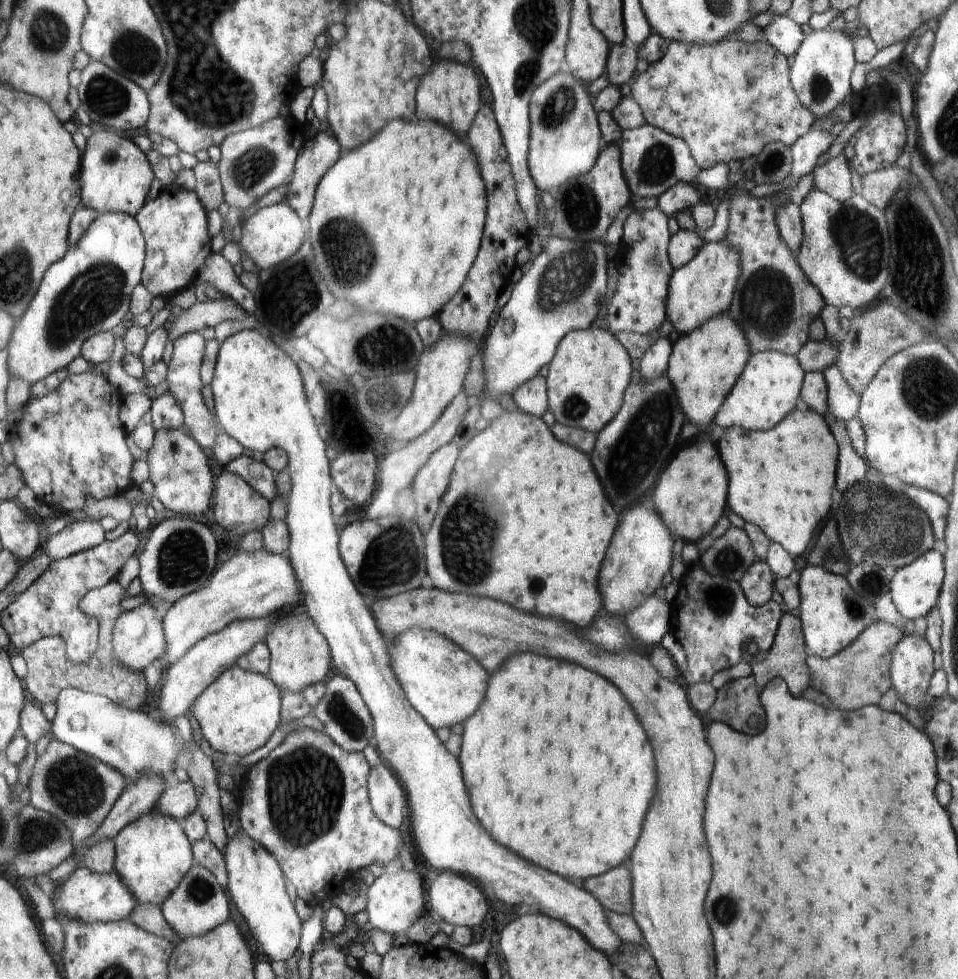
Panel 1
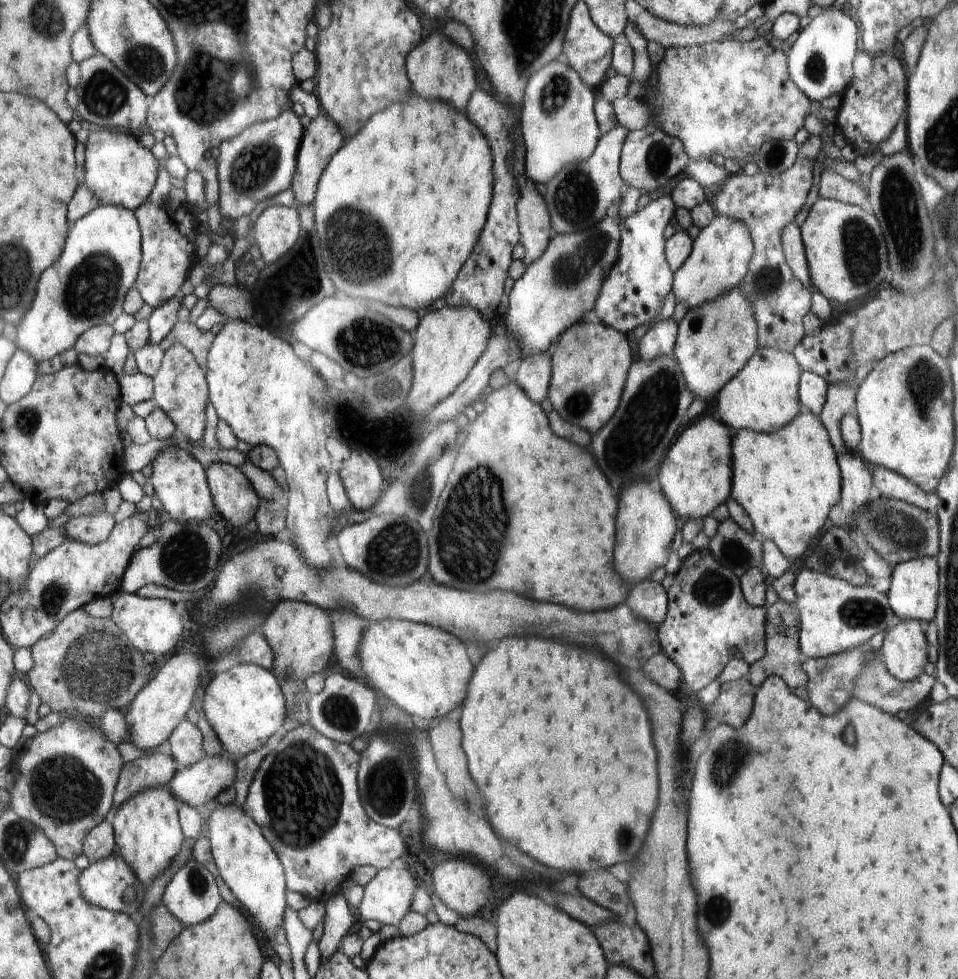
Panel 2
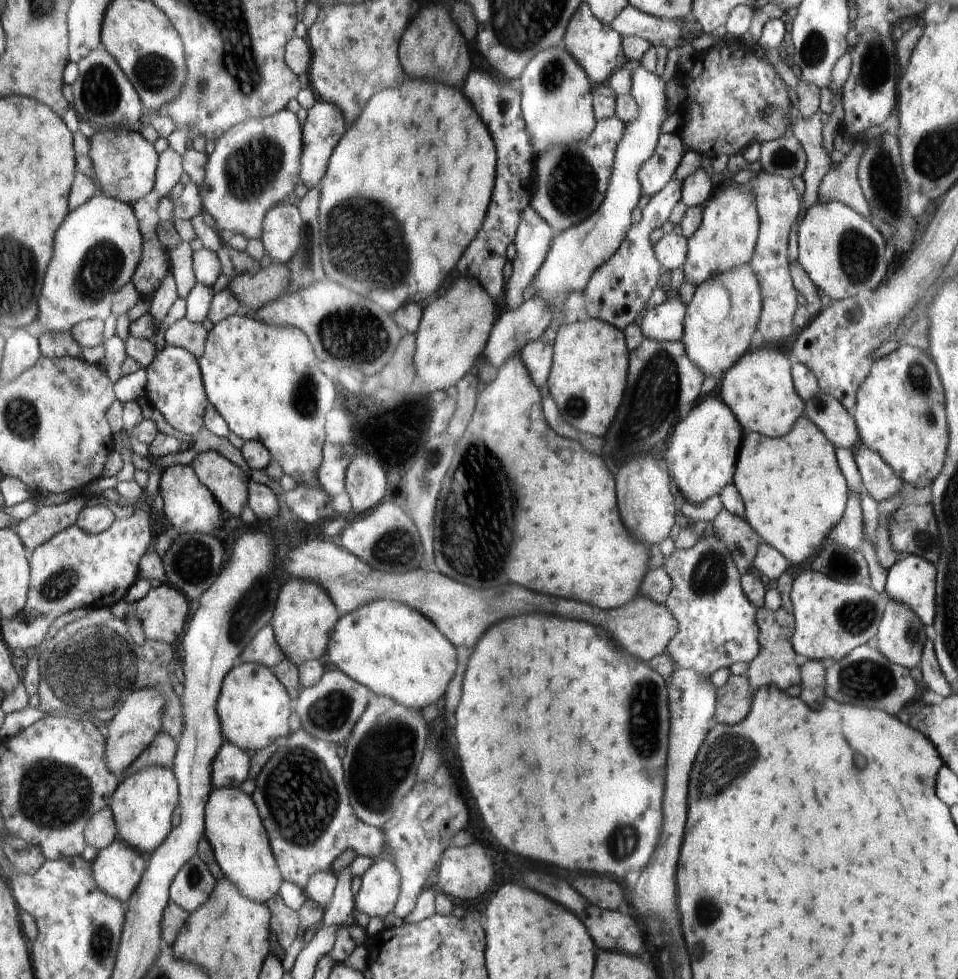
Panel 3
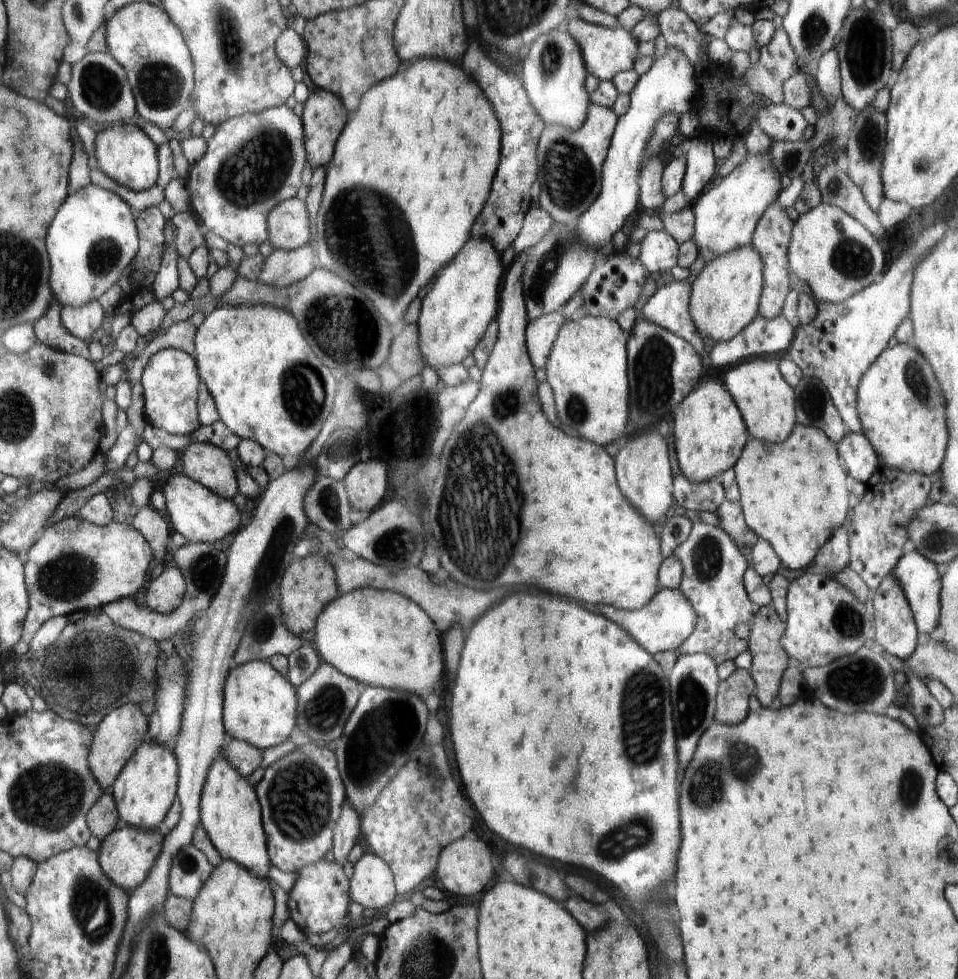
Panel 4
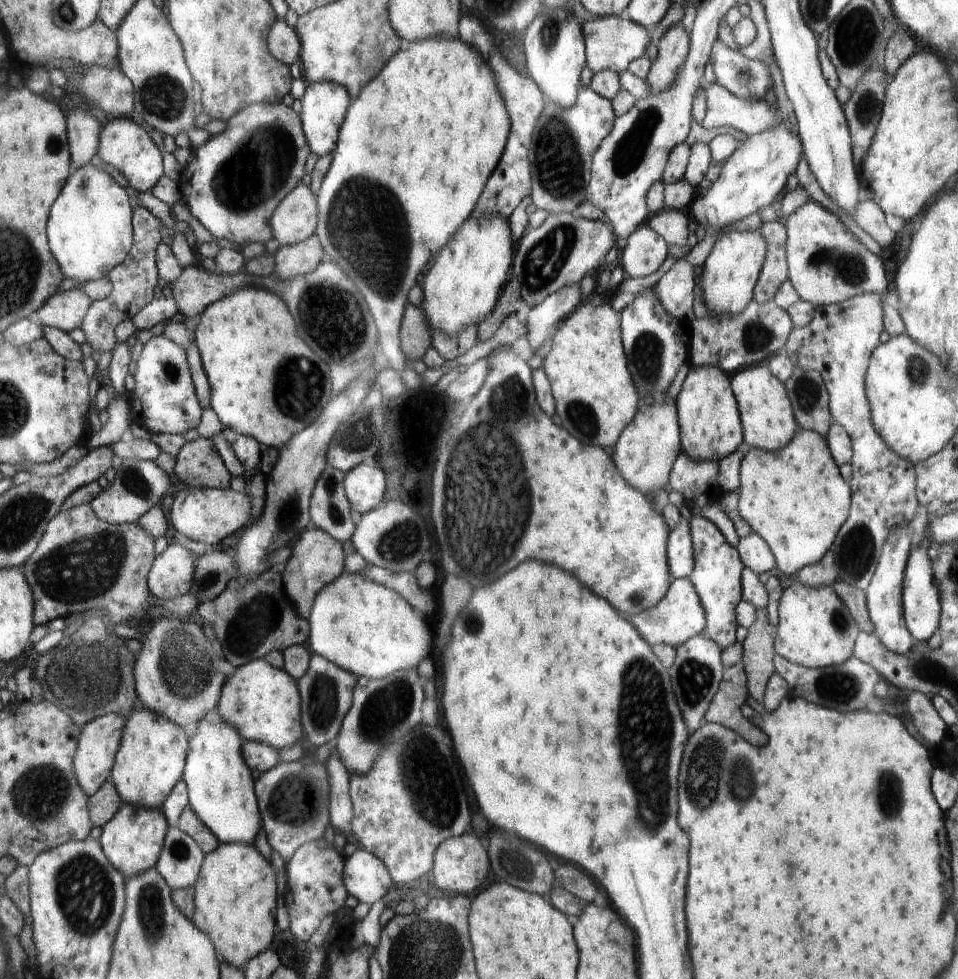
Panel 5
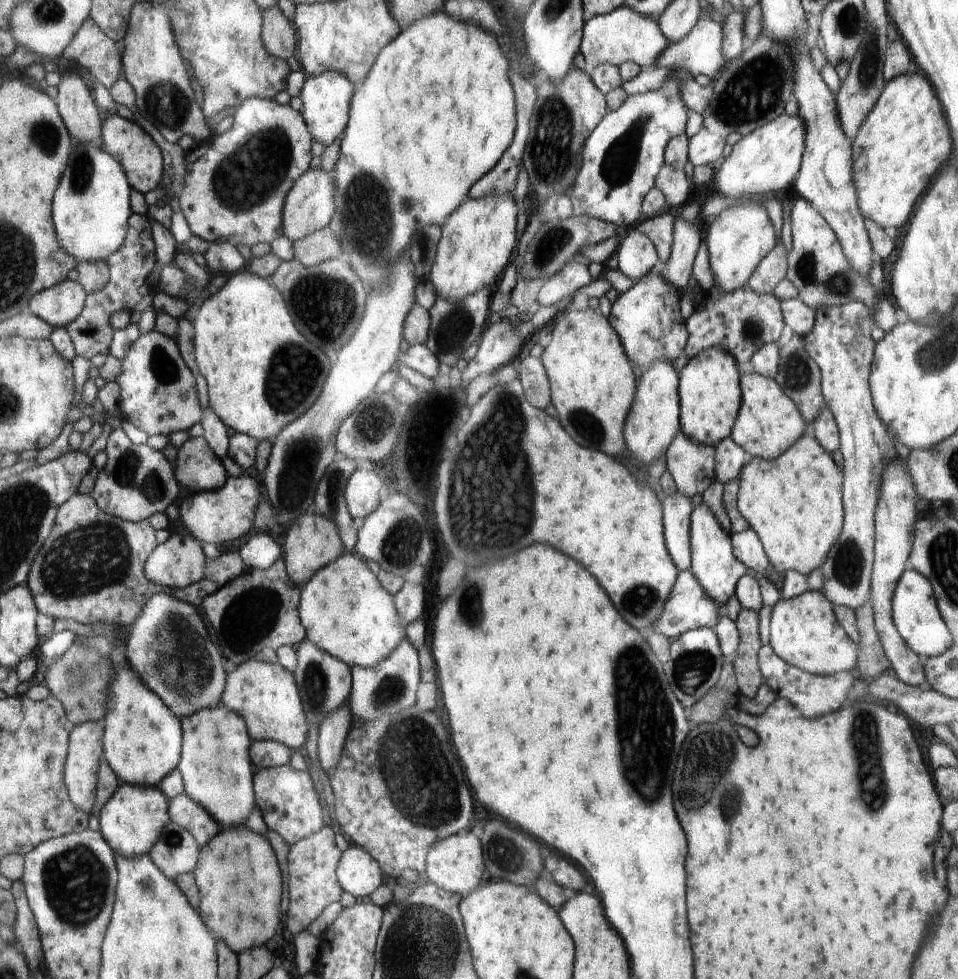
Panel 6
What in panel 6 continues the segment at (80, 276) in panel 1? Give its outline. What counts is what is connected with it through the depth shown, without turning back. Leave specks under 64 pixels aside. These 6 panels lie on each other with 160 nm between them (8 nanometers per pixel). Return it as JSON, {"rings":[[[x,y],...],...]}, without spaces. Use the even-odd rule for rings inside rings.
{"rings":[[[73,140],[74,156],[54,193],[54,228],[61,247],[78,263],[106,261],[124,244],[130,218],[130,187],[121,164],[104,148]]]}

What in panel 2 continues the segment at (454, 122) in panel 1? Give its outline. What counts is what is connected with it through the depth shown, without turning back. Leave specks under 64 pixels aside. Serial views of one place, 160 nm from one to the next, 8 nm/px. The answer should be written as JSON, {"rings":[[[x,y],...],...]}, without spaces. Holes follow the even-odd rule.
{"rings":[[[432,34],[425,43],[416,47],[414,56],[410,56],[410,82],[414,84],[414,92],[418,96],[444,100],[454,108],[464,110],[476,88],[476,74],[470,56],[460,45],[452,44],[440,34]]]}

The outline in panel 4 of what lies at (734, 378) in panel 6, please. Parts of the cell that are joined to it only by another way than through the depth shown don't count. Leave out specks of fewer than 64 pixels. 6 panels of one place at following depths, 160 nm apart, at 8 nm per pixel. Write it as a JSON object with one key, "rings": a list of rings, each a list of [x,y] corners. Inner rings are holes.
{"rings":[[[712,378],[696,384],[693,392],[682,400],[682,408],[674,412],[674,449],[679,471],[690,478],[690,482],[707,482],[733,468],[740,459],[740,452],[748,440],[745,420],[730,396]]]}

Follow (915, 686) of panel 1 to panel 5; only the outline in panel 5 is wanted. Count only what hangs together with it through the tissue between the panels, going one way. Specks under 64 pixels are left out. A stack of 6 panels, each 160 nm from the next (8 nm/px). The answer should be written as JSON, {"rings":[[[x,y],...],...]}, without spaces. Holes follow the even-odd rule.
{"rings":[[[897,527],[887,537],[883,545],[882,556],[878,567],[868,587],[865,590],[867,609],[870,620],[874,625],[874,634],[880,642],[894,654],[904,654],[913,650],[916,644],[911,632],[907,628],[904,612],[904,580],[905,568],[908,566],[910,554],[910,539],[907,527]]]}

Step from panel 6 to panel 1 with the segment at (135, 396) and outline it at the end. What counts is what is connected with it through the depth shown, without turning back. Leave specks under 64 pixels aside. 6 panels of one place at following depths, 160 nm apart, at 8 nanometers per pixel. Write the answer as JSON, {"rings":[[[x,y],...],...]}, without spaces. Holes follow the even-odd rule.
{"rings":[[[186,333],[177,338],[173,342],[172,353],[168,358],[166,380],[170,383],[168,393],[172,393],[182,407],[185,416],[183,428],[199,445],[202,445],[202,448],[212,450],[219,430],[222,432],[222,429],[218,426],[215,416],[208,411],[201,393],[203,384],[200,368],[204,364],[205,348],[205,337],[199,333]]]}

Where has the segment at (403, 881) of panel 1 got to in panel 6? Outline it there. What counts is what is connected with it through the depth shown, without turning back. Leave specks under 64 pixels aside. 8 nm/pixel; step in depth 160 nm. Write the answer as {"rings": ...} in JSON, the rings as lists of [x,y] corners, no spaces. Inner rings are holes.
{"rings":[[[358,845],[349,846],[341,854],[336,874],[344,891],[366,900],[384,882],[380,867],[368,850]]]}

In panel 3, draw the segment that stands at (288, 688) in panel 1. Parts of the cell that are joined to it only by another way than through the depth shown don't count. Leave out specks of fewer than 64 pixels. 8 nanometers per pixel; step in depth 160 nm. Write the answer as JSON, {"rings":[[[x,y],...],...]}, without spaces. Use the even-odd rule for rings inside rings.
{"rings":[[[292,578],[286,582],[286,586],[278,595],[277,610],[274,611],[273,622],[270,624],[286,659],[299,667],[305,661],[318,660],[326,654],[331,633],[340,619],[336,607],[320,585]]]}

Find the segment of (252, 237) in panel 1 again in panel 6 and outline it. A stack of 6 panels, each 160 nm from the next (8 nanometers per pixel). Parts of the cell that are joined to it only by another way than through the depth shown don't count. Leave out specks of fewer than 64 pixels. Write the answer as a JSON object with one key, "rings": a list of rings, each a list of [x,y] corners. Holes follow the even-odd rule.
{"rings":[[[320,168],[310,169],[302,175],[302,180],[297,178],[294,181],[286,195],[282,209],[283,235],[292,241],[305,239],[313,232],[328,227],[333,220],[334,211],[336,211],[336,205],[334,204],[333,176]]]}

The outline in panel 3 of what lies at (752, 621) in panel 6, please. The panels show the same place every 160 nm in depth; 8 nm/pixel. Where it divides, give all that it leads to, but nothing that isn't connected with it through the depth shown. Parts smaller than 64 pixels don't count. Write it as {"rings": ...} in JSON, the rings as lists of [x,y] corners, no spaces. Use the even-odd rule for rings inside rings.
{"rings":[[[764,606],[757,609],[756,619],[758,628],[760,628],[761,652],[752,663],[748,664],[745,672],[750,681],[751,690],[755,693],[759,688],[775,684],[784,691],[794,684],[800,684],[801,674],[798,674],[796,654],[794,654],[795,650],[792,645],[796,626],[793,613],[786,612],[784,607],[771,610]]]}

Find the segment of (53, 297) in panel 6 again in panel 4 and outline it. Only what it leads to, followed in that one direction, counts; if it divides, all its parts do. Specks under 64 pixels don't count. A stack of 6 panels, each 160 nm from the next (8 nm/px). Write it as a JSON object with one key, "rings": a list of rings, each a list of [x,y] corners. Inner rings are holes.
{"rings":[[[92,300],[90,304],[80,306],[80,308],[62,306],[60,319],[70,334],[89,342],[96,330],[105,327],[105,310],[96,300]]]}

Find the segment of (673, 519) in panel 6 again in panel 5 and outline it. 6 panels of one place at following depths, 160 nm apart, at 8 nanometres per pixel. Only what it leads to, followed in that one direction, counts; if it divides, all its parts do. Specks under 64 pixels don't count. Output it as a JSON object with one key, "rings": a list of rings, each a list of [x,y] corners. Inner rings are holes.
{"rings":[[[682,519],[670,531],[669,536],[669,571],[672,579],[689,578],[693,571],[693,548],[690,527]]]}

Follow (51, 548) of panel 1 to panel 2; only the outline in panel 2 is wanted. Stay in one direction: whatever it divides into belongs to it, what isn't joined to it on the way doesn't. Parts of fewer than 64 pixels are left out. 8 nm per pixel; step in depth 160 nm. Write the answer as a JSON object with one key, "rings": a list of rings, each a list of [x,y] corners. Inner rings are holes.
{"rings":[[[105,511],[92,516],[70,517],[64,528],[65,535],[70,541],[97,545],[108,539],[116,526],[114,517]]]}

